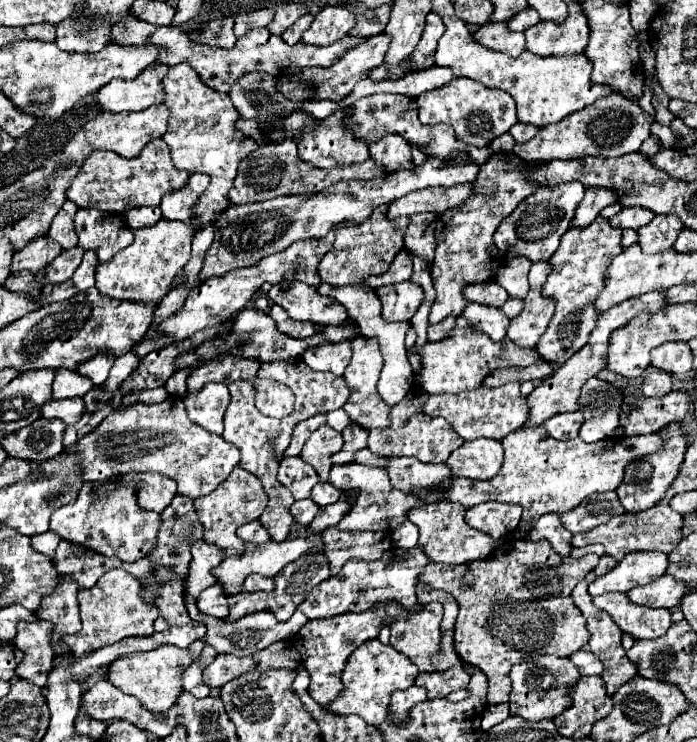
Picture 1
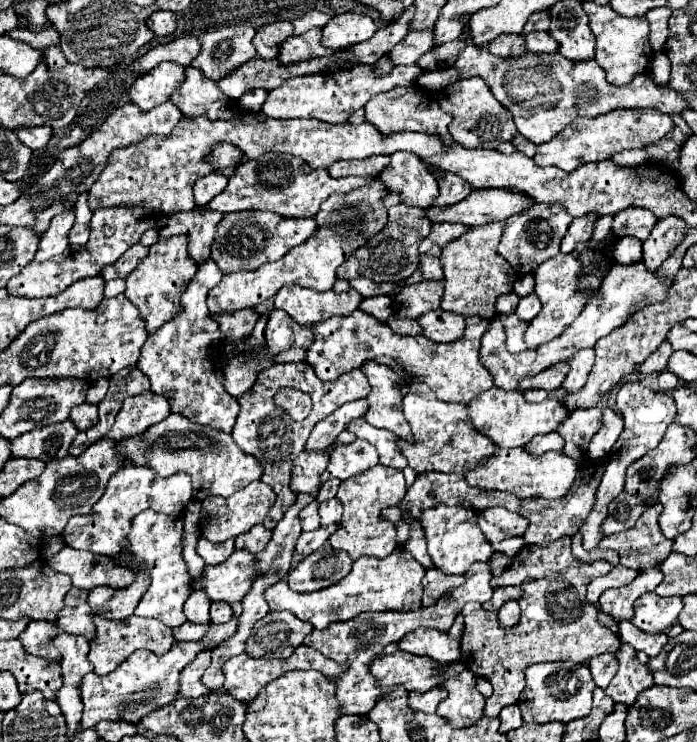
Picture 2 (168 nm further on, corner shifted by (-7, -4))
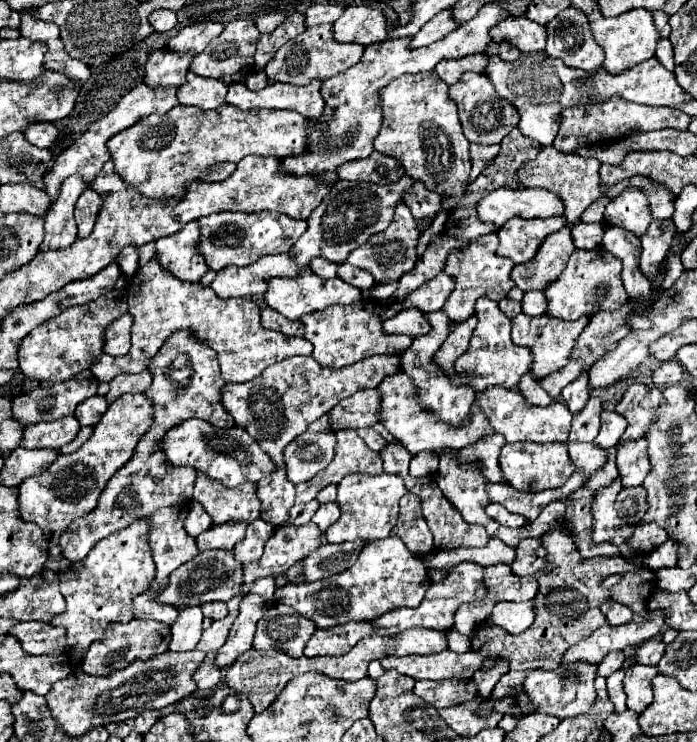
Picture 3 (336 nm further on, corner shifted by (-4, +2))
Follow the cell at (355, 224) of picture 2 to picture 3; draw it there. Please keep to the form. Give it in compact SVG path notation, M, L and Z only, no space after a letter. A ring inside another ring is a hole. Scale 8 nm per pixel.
M404 176L402 180L384 186L384 184L372 184L372 182L346 182L338 180L330 192L324 196L320 206L310 214L308 218L308 230L298 238L298 242L292 246L290 252L286 254L272 254L272 256L262 256L250 266L226 266L220 272L216 272L214 282L210 288L220 296L220 298L250 298L250 296L264 296L268 288L268 280L274 276L298 276L306 266L310 266L310 260L320 256L330 262L342 264L346 256L362 246L372 234L378 234L388 228L392 216L394 216L394 206L400 202L400 194L410 190L412 180Z

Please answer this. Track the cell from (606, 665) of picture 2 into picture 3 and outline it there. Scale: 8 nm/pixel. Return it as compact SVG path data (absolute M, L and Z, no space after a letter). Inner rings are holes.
M608 652L604 658L602 658L602 662L598 662L596 666L598 666L598 676L610 676L612 672L616 672L618 668L622 668L622 664L624 664L624 654L622 652Z

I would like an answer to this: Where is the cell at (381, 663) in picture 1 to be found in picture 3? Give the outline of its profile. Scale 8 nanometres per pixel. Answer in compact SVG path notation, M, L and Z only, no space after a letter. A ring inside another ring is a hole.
M440 652L432 656L412 654L412 656L384 656L380 664L388 670L394 668L400 674L406 674L414 680L448 680L448 678L472 678L480 668L482 658L476 652Z

